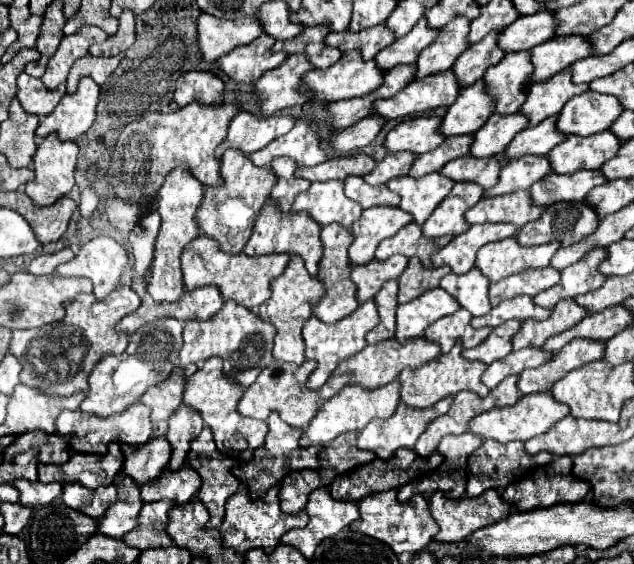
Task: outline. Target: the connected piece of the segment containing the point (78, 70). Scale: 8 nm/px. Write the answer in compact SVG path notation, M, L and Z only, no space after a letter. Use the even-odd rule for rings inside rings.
M86 54L84 58L76 60L70 68L70 74L68 74L68 82L66 82L66 90L68 92L74 92L80 78L84 76L90 76L98 86L102 86L106 82L106 78L116 70L116 66L120 64L120 60L124 58L124 54L120 56L90 56Z

